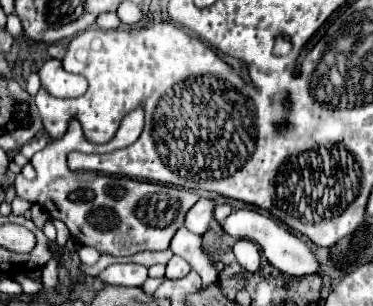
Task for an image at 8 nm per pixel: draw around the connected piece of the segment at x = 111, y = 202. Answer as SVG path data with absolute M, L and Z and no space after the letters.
M138 108L128 114L116 136L102 146L86 142L78 120L69 122L64 136L51 140L44 150L32 156L32 166L36 170L34 180L26 180L22 174L16 176L16 194L32 204L40 204L50 218L62 220L72 232L74 240L86 246L94 246L98 252L114 256L130 256L142 250L166 250L176 230L184 226L188 210L198 202L198 194L190 190L180 190L174 186L164 186L156 182L142 182L126 176L106 176L96 172L70 172L67 155L72 152L84 154L108 154L134 144L144 130L144 112Z

